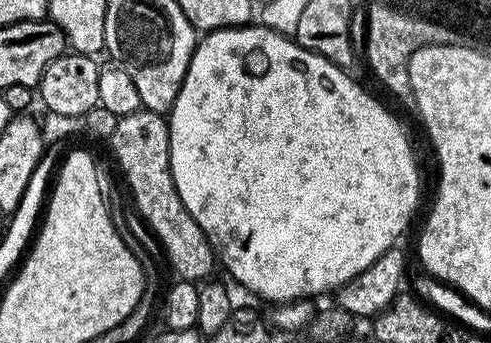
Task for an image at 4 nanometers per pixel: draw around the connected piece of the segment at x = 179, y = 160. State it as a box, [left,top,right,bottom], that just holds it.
[169,25,419,304]

